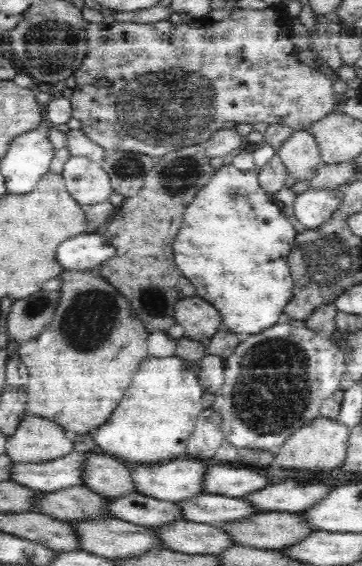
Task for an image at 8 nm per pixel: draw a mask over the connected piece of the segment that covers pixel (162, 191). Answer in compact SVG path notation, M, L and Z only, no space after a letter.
M187 146L162 155L155 162L151 171L147 171L143 188L137 195L125 199L125 203L119 207L117 213L113 213L109 223L101 229L105 239L111 241L111 245L117 249L117 255L100 264L101 278L105 278L111 285L119 289L121 295L125 295L131 301L131 309L135 311L137 318L141 320L148 333L167 331L175 325L175 305L179 299L177 281L182 276L180 269L173 261L171 255L171 243L181 227L183 211L193 201L193 198L215 176L216 170L209 164L211 158L204 153L204 146Z

